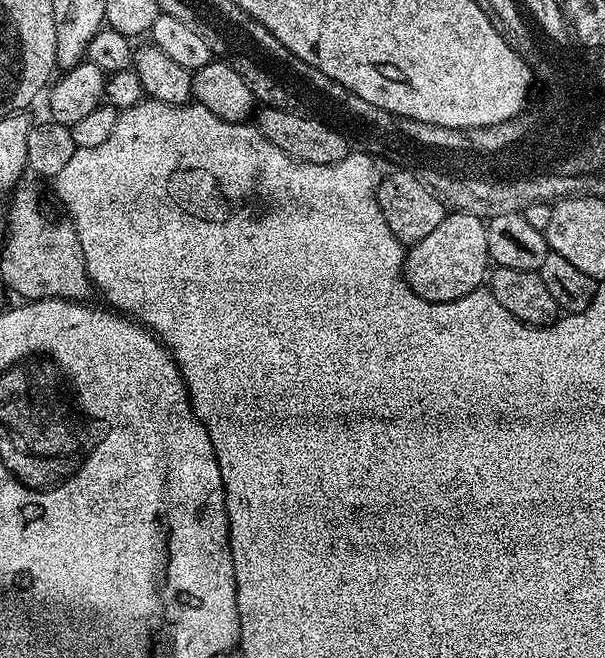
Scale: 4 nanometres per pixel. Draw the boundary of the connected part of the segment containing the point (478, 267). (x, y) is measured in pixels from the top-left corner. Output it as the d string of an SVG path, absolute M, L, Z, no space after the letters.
M449 211L422 242L411 245L404 257L404 277L426 302L454 302L485 283L490 272L485 221L474 214Z

